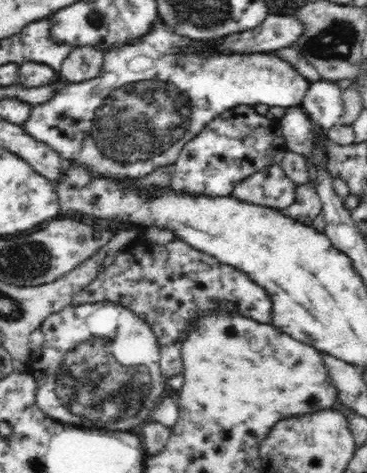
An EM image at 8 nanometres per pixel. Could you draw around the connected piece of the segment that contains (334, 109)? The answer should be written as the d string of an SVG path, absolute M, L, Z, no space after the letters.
M318 79L311 81L301 105L309 114L309 118L323 131L339 124L344 111L342 90L337 82Z

